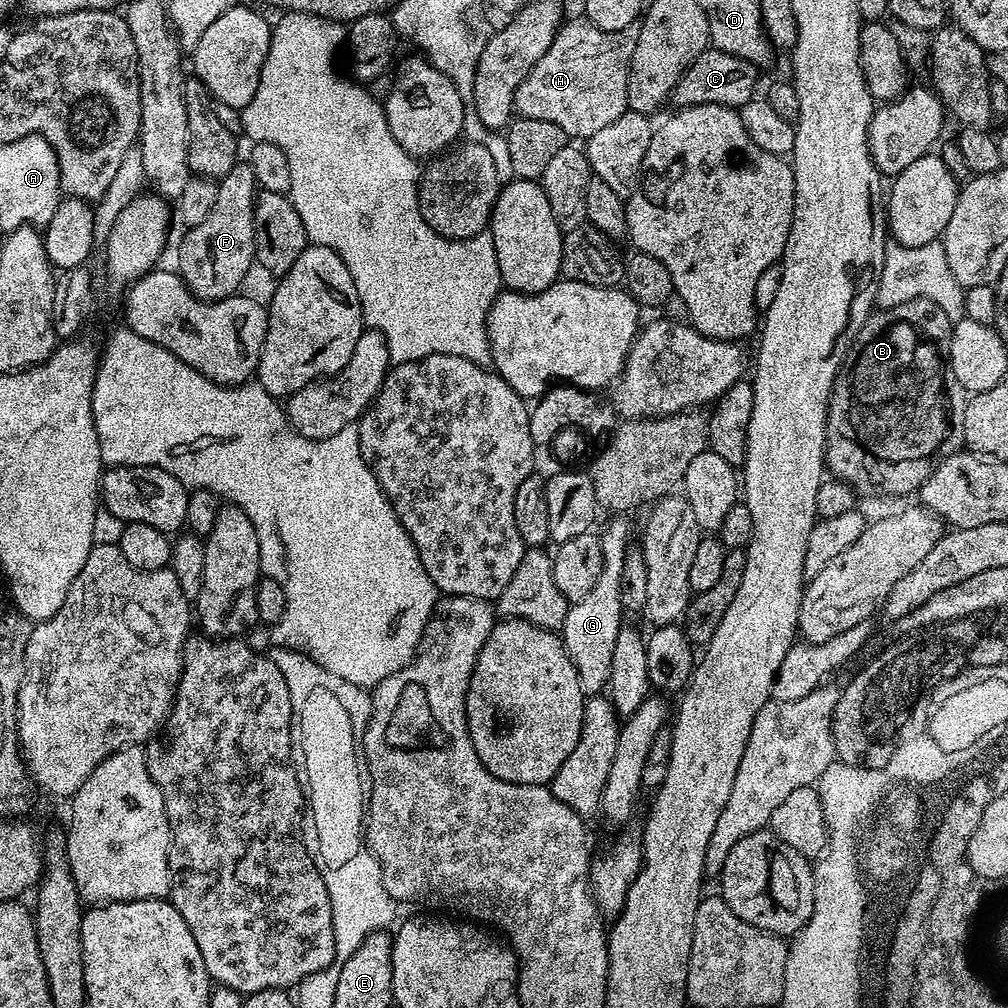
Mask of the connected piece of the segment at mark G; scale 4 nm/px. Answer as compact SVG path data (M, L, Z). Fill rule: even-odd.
M616 518L605 532L599 533L602 550L602 574L598 582L594 582L594 590L586 594L586 598L575 601L569 607L562 639L574 666L578 670L578 678L582 682L585 697L601 695L608 687L610 678L610 662L614 658L614 642L618 642L618 634L622 627L620 616L624 607L620 601L620 579L624 569L624 557L629 547L627 519Z

